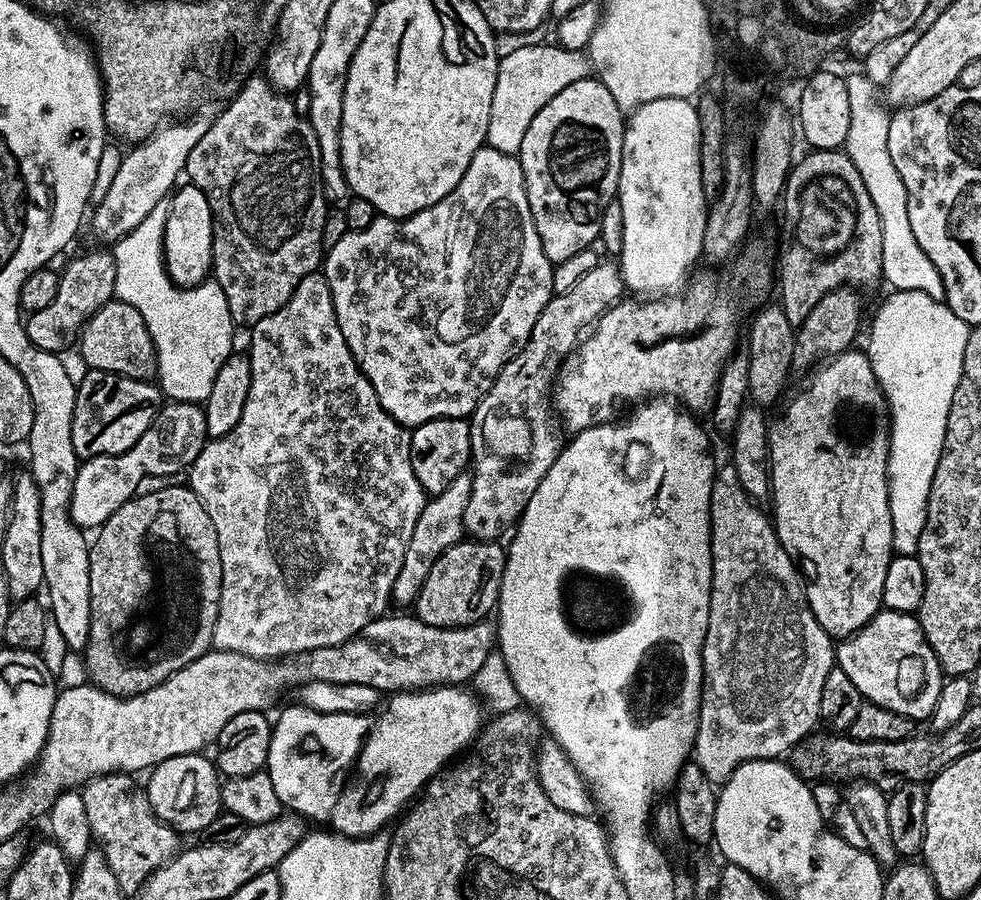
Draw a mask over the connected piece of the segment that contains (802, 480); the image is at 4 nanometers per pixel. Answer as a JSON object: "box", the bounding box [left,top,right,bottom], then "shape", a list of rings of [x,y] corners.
{"box":[768,351,894,638],"shape":[[[856,351],[839,352],[823,361],[811,373],[808,385],[789,402],[788,409],[768,426],[770,519],[778,542],[796,563],[818,626],[833,638],[853,636],[881,611],[886,566],[894,555],[888,493],[892,418],[867,351]]]}

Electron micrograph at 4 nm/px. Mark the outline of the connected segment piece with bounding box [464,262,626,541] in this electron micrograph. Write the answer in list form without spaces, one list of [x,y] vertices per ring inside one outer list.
[[[601,262],[589,270],[570,290],[558,292],[538,314],[538,322],[534,322],[534,330],[522,346],[522,350],[498,374],[498,378],[490,386],[490,390],[478,402],[470,417],[470,446],[472,458],[470,475],[472,477],[472,493],[470,502],[466,502],[464,515],[465,533],[473,540],[499,541],[504,531],[507,533],[519,521],[526,510],[526,502],[530,502],[530,494],[538,490],[538,482],[546,478],[546,470],[554,466],[554,458],[560,456],[562,439],[557,417],[554,415],[554,385],[556,375],[564,365],[564,360],[571,352],[576,351],[582,337],[595,325],[596,321],[612,307],[620,303],[625,295],[624,279],[620,273],[619,263]]]

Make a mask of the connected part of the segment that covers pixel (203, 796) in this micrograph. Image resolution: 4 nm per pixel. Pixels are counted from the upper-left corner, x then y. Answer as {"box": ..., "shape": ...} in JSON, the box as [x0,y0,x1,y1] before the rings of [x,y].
{"box":[146,752,222,833],"shape":[[[200,752],[182,754],[166,758],[166,762],[157,764],[147,777],[146,791],[154,814],[165,824],[171,824],[177,833],[203,833],[218,818],[222,811],[220,803],[220,785],[222,776],[211,759]]]}

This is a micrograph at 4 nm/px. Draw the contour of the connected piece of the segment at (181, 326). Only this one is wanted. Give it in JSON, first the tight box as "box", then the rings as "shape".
{"box":[111,201,237,405],"shape":[[[169,201],[158,202],[145,220],[138,222],[130,234],[115,241],[111,249],[116,263],[115,299],[126,302],[142,314],[142,322],[146,330],[150,330],[150,338],[156,351],[155,379],[158,387],[169,401],[178,404],[203,405],[210,398],[210,389],[214,386],[214,378],[218,378],[218,370],[233,355],[232,343],[236,340],[237,325],[232,323],[230,306],[226,306],[226,294],[222,294],[222,286],[218,286],[215,278],[209,278],[194,288],[180,288],[168,277],[164,265],[164,231],[166,230],[166,214]]]}

